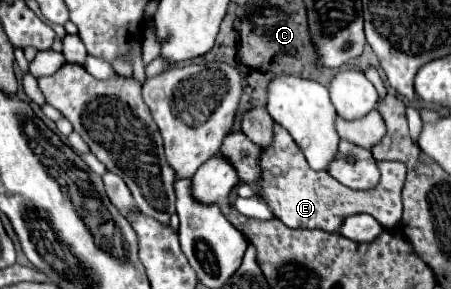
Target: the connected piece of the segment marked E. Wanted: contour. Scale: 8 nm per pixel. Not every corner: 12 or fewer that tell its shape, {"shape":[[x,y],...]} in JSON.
{"shape":[[286,129],[258,157],[256,195],[292,229],[338,231],[402,217],[406,165],[380,161],[380,183],[352,191],[306,165]]}

